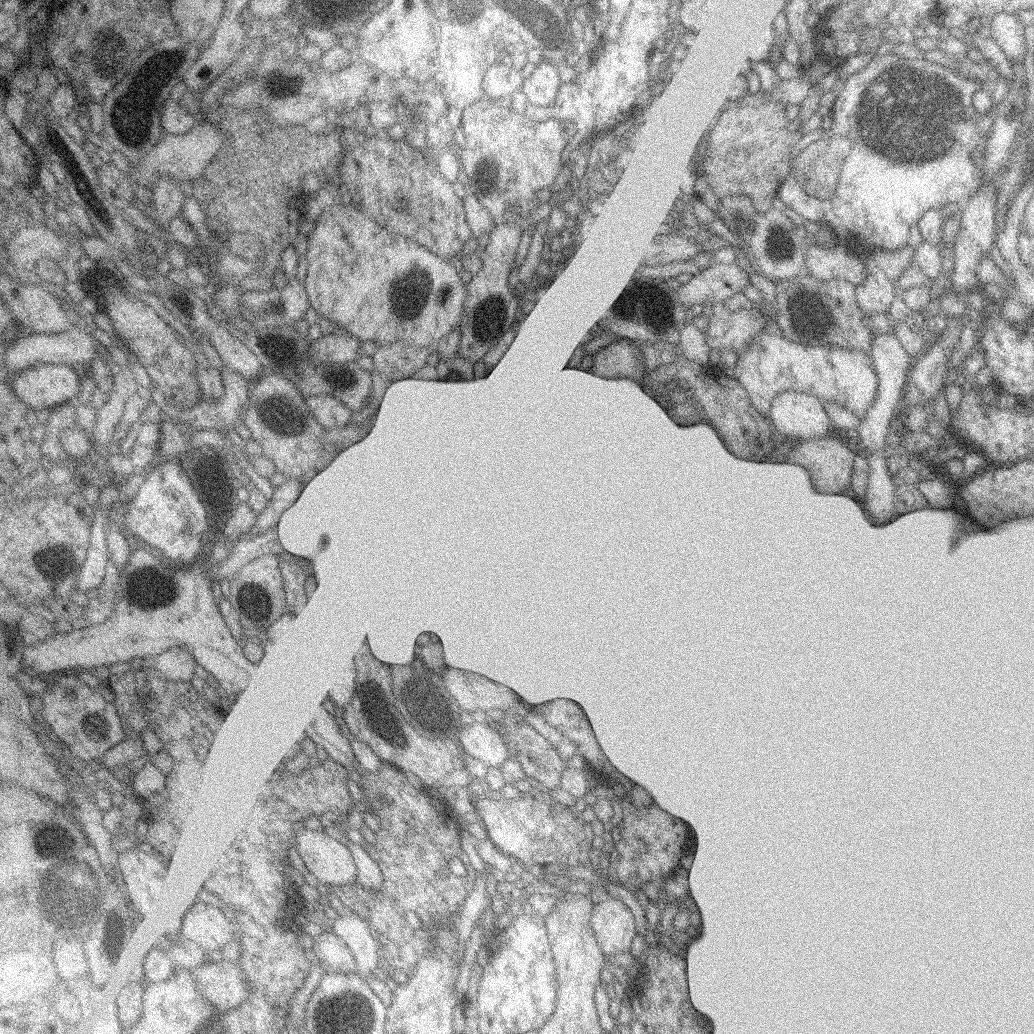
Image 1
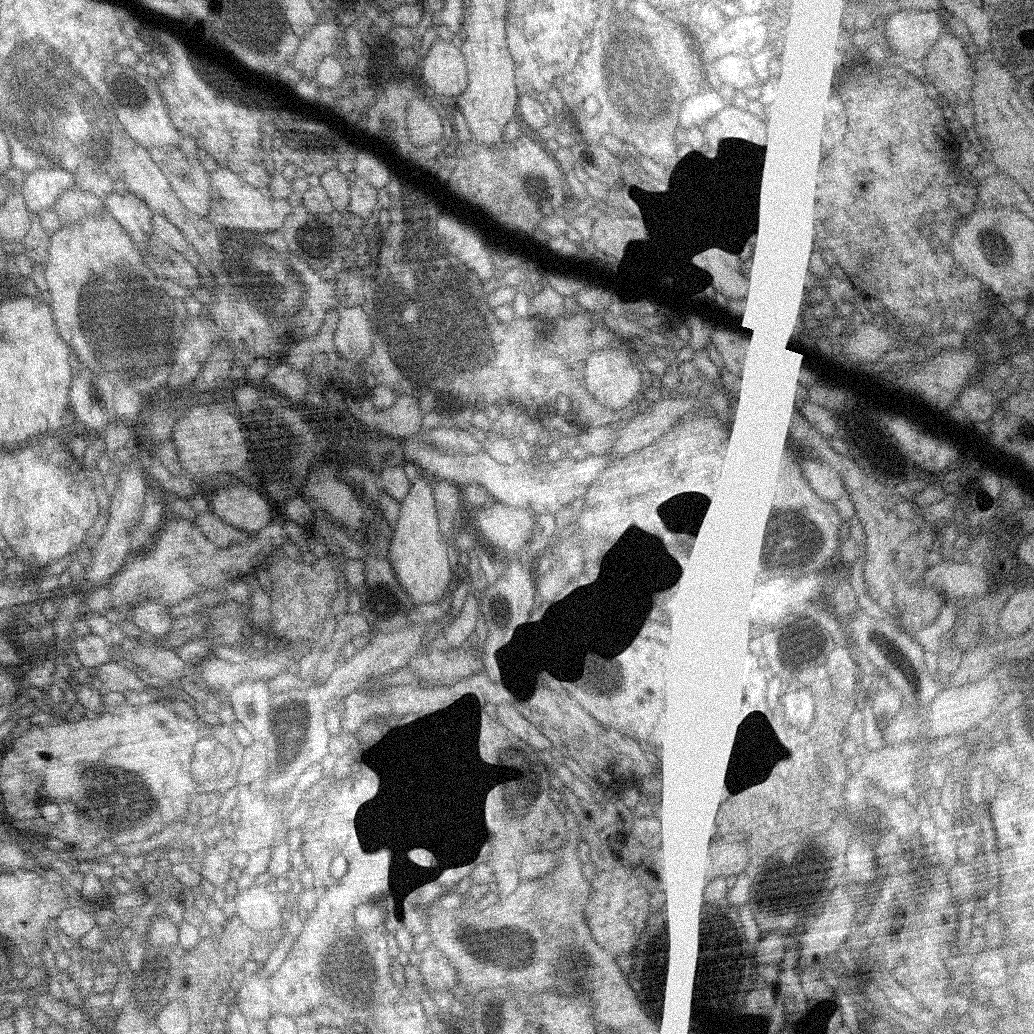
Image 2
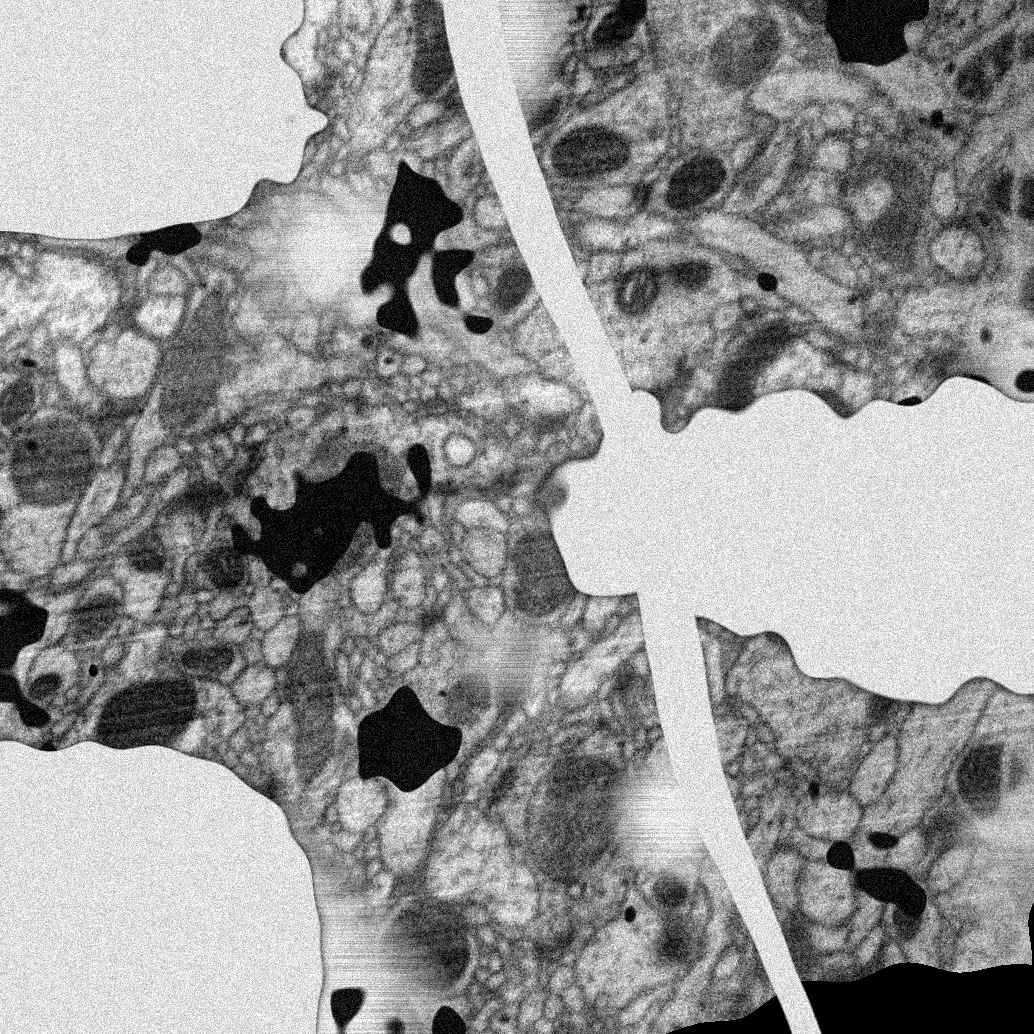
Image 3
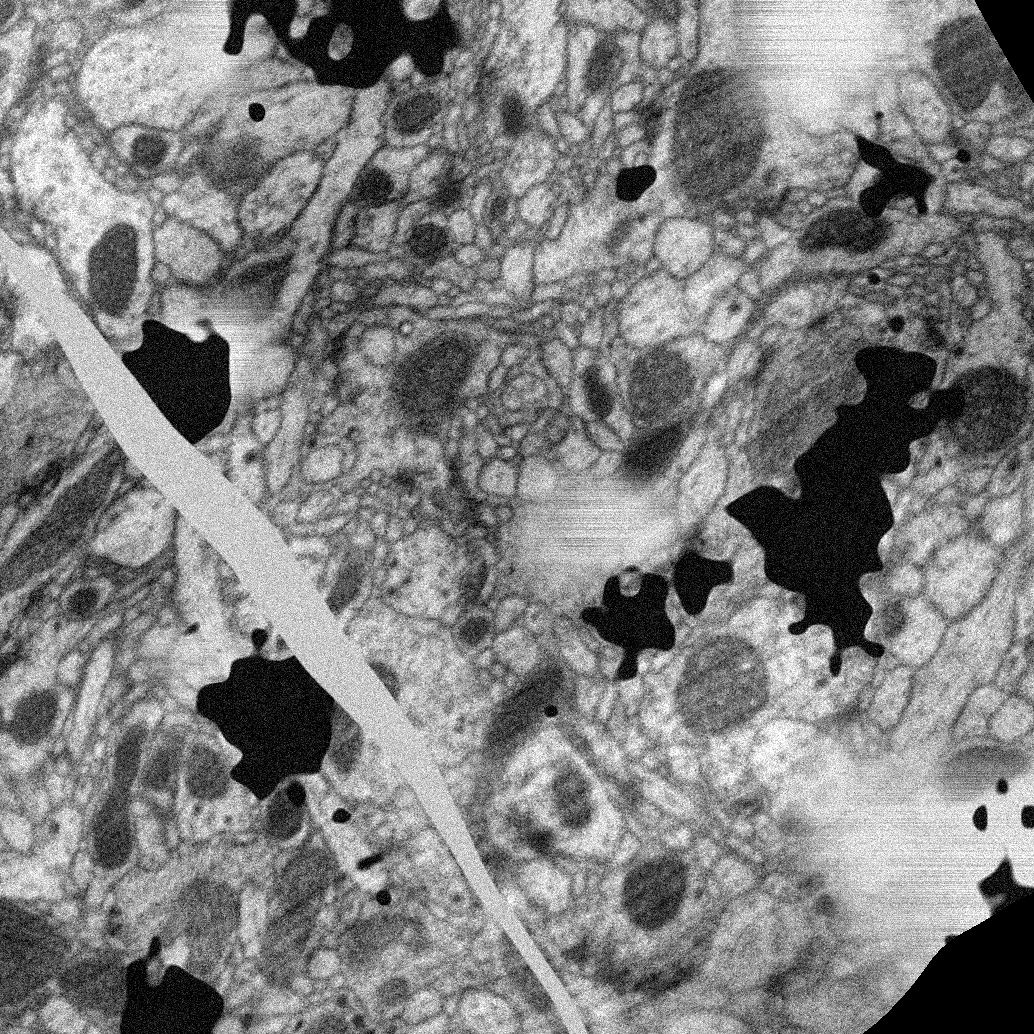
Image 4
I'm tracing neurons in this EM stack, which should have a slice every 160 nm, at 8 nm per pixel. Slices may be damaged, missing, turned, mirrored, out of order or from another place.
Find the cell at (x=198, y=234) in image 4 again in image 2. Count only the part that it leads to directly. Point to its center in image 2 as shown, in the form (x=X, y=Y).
(x=208, y=439)

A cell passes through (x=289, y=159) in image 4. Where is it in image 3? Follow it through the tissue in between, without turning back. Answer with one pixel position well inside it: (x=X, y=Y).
(x=98, y=497)

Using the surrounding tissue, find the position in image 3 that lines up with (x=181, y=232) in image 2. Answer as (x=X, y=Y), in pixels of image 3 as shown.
(x=110, y=549)

